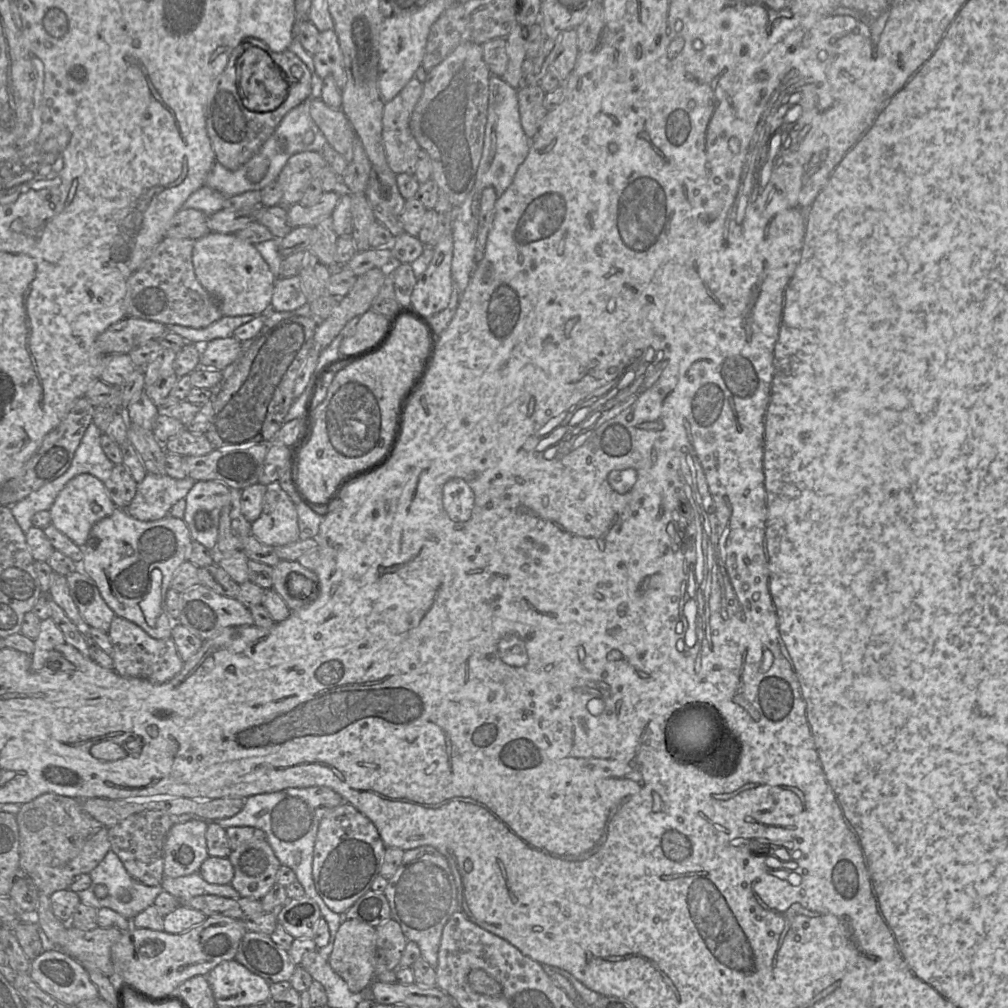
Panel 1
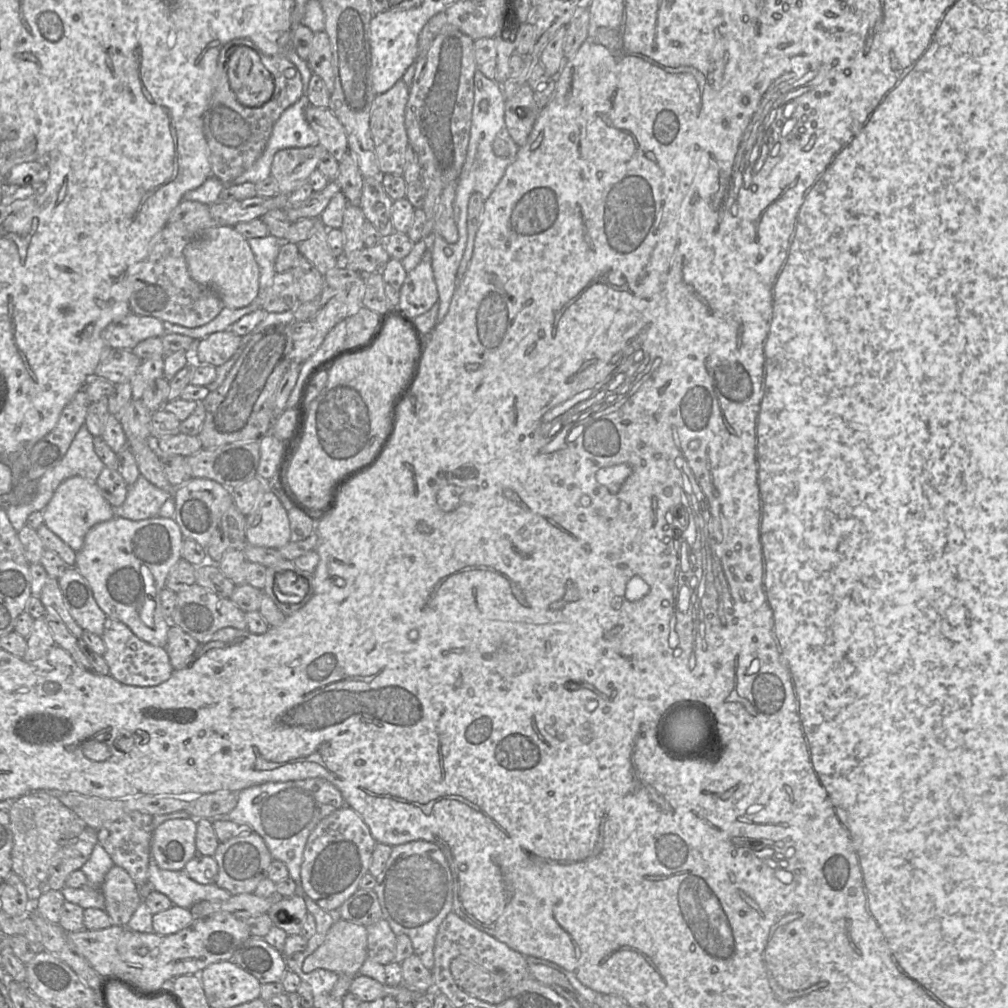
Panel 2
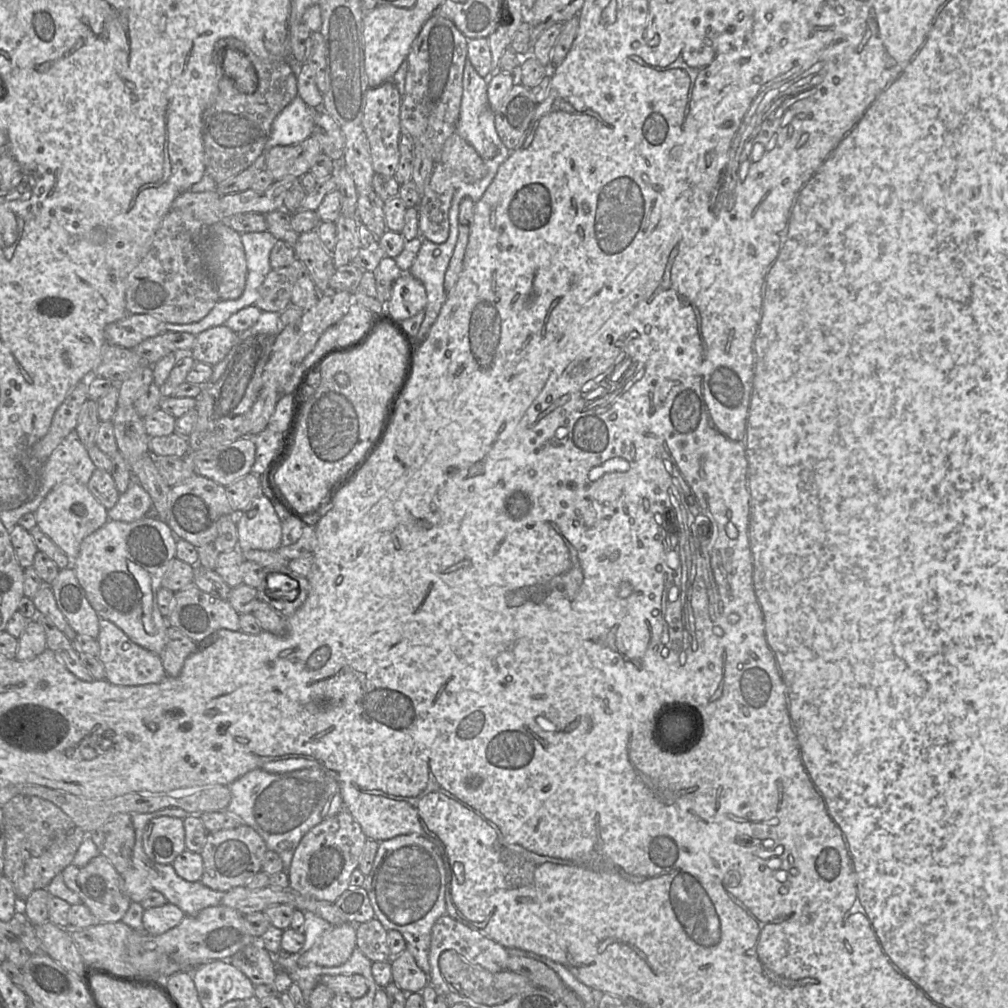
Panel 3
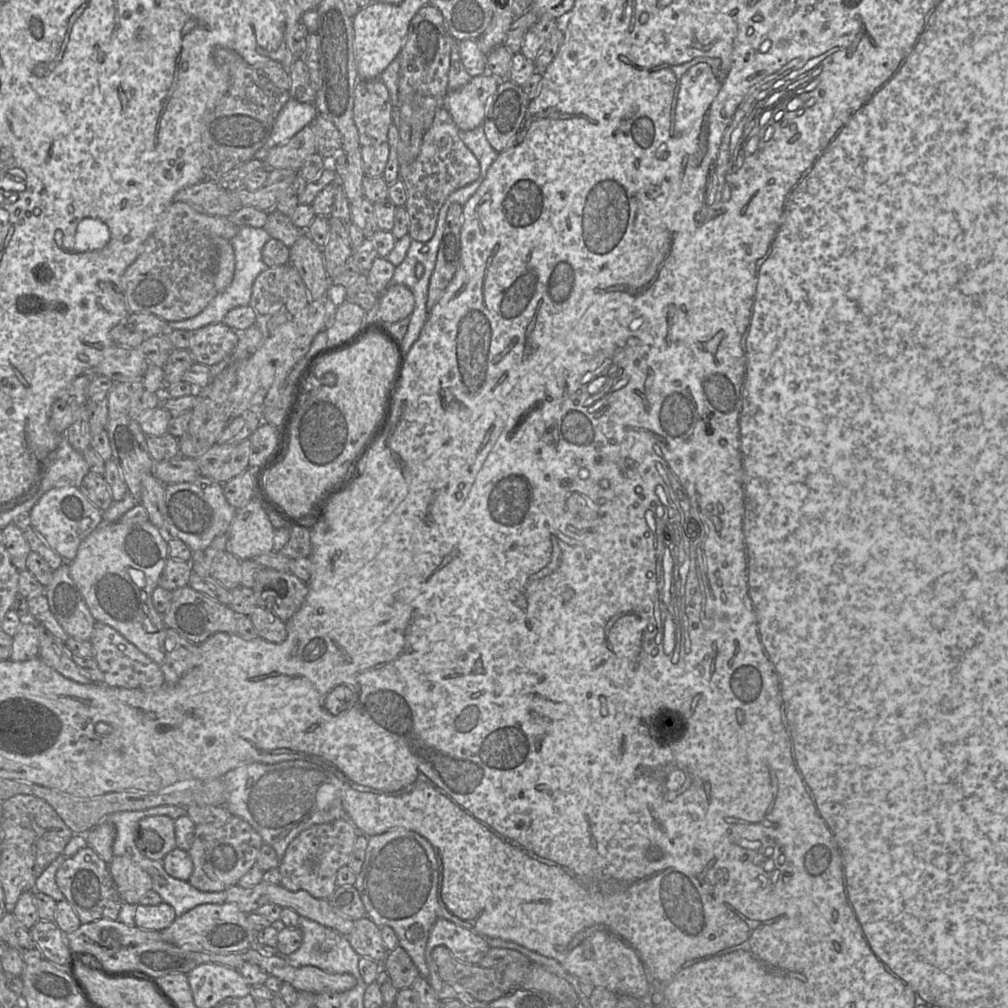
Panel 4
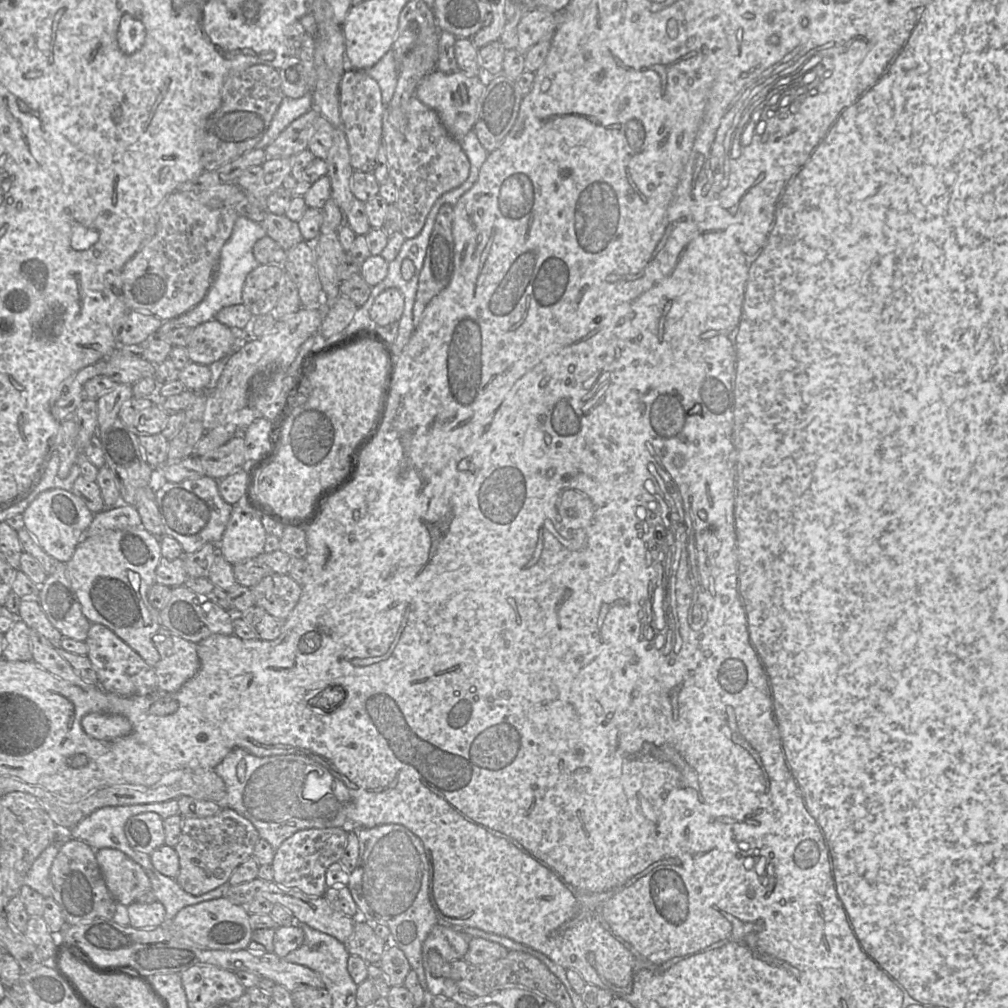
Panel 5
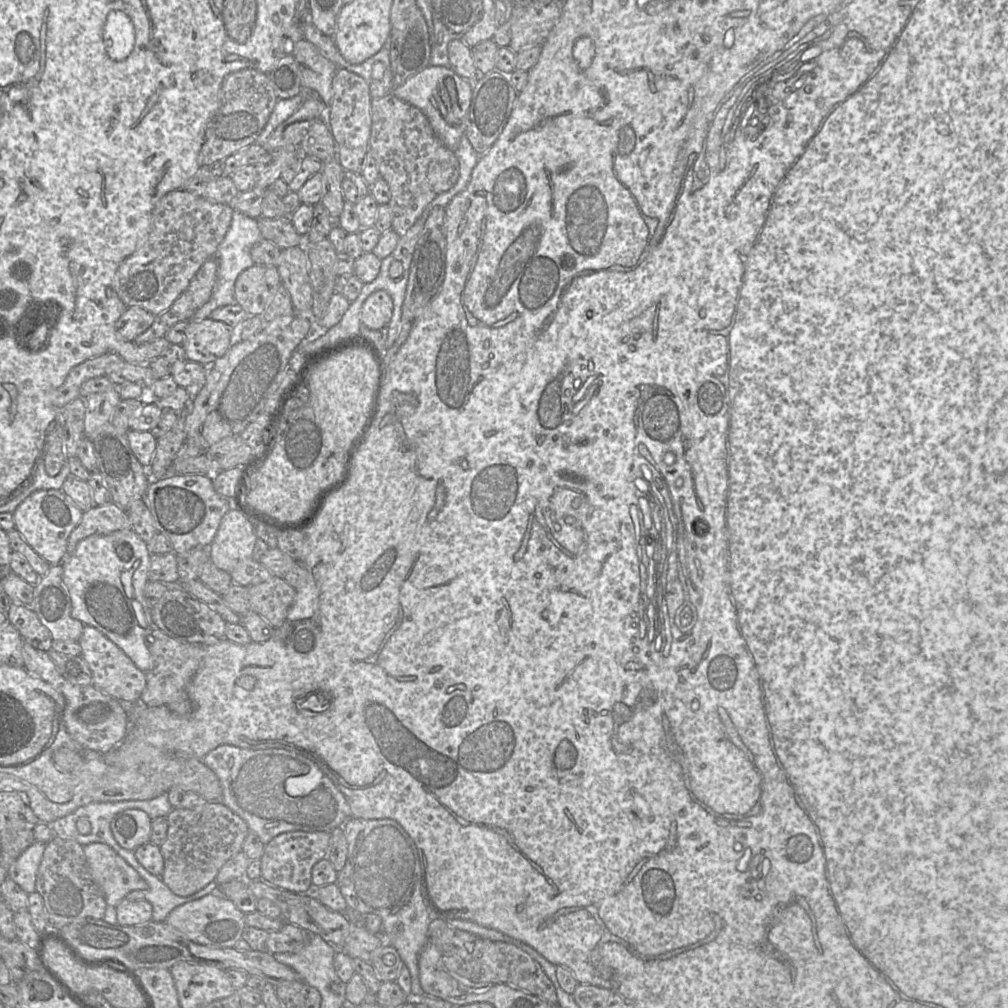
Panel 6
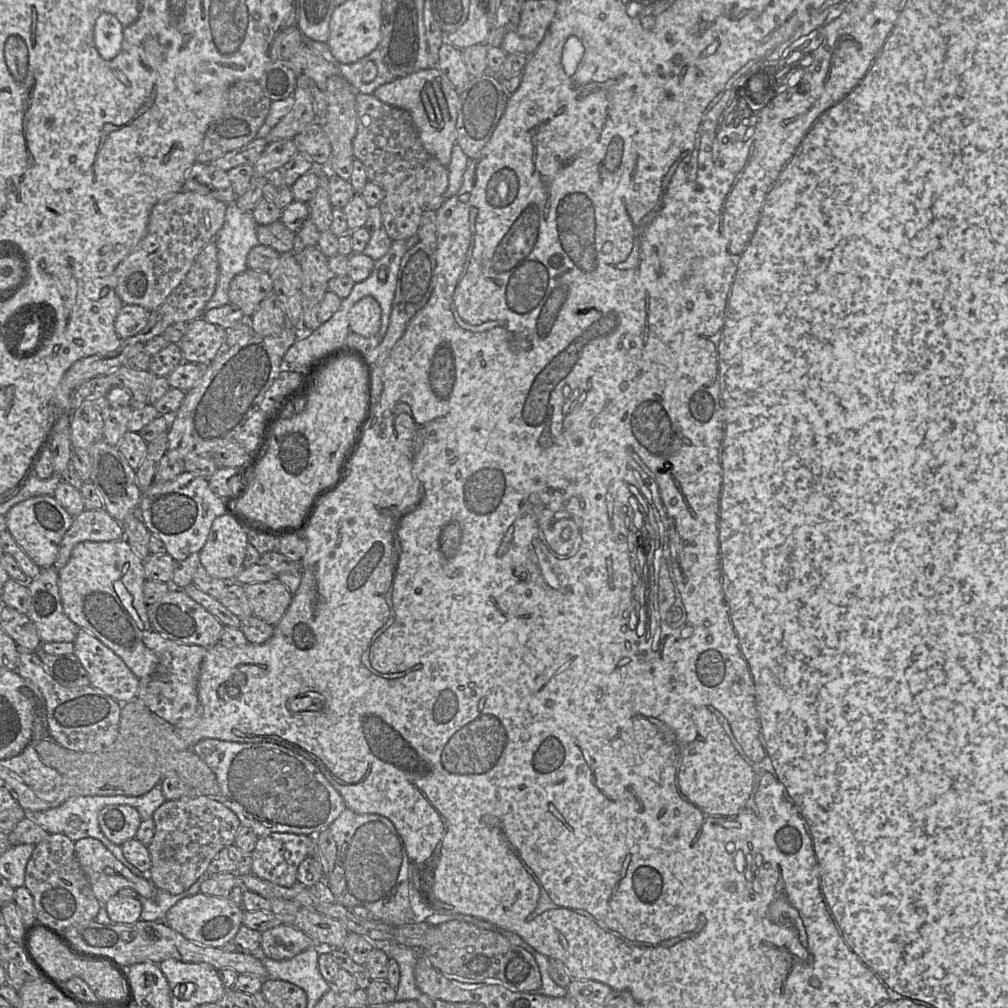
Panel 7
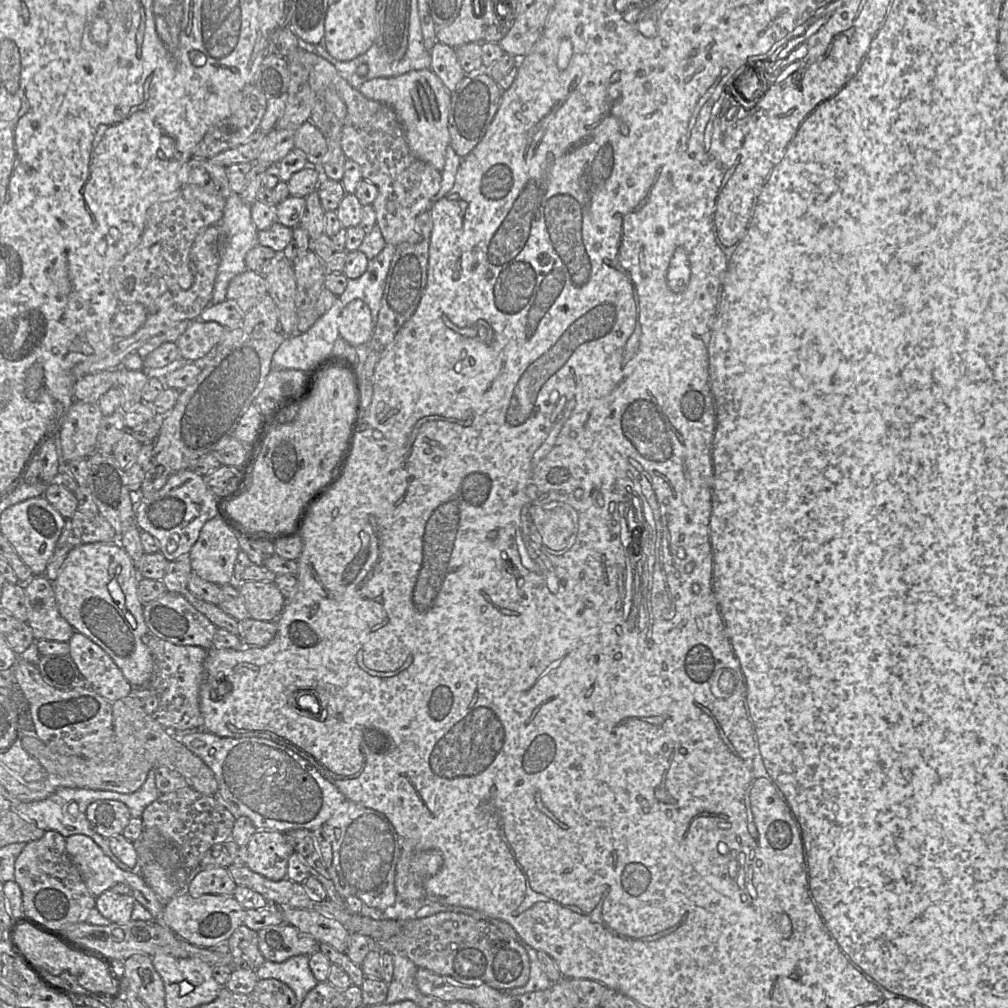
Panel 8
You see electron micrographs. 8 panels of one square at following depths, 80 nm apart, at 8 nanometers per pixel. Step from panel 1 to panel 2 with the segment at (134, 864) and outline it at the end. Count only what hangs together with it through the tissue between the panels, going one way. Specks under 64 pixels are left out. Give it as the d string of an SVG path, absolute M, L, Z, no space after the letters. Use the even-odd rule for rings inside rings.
M131 811L98 830L98 843L107 851L116 866L124 869L137 886L146 887L148 865L151 859L154 815L140 811Z

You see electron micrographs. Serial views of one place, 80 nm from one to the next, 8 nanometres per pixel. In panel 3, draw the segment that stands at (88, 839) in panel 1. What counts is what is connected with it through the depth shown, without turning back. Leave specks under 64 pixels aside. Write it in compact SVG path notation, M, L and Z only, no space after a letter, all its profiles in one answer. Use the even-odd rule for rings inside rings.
M18 795L10 799L3 807L5 825L5 853L3 875L13 885L16 900L16 913L21 911L21 900L26 900L38 889L45 889L51 880L70 864L88 834L78 827L72 819L52 802L31 795Z

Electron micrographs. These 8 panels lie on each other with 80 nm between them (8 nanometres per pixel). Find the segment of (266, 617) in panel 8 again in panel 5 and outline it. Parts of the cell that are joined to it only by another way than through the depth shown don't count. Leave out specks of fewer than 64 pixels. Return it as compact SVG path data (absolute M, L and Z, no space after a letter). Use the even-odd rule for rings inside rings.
M270 572L250 589L255 605L279 621L287 619L302 593L302 586L288 574L275 572Z

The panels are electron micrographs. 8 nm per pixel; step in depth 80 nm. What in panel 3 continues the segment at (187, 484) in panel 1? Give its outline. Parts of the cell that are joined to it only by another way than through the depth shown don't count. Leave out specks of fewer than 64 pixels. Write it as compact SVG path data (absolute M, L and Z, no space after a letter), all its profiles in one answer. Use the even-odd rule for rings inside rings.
M132 480L126 492L120 494L114 507L108 510L108 520L134 522L146 516L152 508L150 495L138 482Z

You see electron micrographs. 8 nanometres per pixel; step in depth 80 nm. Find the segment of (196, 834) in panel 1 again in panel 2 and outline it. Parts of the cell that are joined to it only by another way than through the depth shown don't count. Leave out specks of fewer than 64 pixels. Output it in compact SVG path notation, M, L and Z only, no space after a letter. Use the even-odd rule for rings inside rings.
M171 819L153 831L151 856L161 869L180 871L197 855L197 820Z

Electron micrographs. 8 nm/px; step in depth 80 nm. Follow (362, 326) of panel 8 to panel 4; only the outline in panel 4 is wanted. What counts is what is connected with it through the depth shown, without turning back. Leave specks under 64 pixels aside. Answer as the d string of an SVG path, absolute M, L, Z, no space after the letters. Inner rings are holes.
M391 284L378 299L377 318L394 323L409 318L414 306L414 295L406 286Z

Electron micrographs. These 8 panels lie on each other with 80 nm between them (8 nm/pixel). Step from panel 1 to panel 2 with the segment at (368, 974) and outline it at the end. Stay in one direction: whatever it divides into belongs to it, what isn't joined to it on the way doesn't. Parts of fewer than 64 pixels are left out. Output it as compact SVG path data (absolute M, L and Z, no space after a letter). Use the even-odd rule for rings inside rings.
M337 920L327 932L324 942L308 956L302 965L304 972L325 969L335 972L339 978L331 991L331 996L342 999L348 992L352 980L359 975L359 970L368 958L367 929L346 920Z

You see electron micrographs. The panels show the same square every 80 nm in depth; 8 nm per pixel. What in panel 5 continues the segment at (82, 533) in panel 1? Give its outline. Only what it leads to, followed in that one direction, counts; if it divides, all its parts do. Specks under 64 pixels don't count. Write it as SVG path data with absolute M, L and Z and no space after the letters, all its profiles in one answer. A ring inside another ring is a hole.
M54 488L41 492L22 514L25 528L43 550L61 563L67 563L80 543L81 534L91 524L94 514L71 491Z

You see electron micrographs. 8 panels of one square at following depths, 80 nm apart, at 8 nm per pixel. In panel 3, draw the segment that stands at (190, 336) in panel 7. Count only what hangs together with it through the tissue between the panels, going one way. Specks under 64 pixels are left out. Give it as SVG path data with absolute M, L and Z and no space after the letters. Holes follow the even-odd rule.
M216 326L195 337L189 354L196 362L215 366L228 355L237 342L237 333L226 326Z

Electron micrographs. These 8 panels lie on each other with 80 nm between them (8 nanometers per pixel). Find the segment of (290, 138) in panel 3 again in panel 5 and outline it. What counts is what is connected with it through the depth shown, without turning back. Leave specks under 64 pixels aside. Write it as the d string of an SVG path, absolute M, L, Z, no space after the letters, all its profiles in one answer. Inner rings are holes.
M309 94L300 98L285 97L275 113L271 125L256 148L266 149L296 119L314 108Z

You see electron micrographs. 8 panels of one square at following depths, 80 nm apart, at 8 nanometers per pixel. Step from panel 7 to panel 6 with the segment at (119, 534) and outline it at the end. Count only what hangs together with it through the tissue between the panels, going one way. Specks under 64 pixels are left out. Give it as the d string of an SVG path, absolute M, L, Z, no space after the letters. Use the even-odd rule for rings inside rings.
M113 503L93 507L83 512L80 523L67 542L67 556L72 555L78 542L92 535L108 535L119 530L131 530L127 511Z

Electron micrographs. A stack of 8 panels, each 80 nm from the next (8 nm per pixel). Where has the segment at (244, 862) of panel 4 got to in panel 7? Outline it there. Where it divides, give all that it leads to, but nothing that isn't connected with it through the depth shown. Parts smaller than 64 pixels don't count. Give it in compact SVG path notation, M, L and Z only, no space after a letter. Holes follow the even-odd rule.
M203 795L166 800L152 816L155 832L147 845L151 856L150 879L158 888L171 894L180 894L188 890L207 871L215 856L226 846L234 844L241 825L236 814L221 802Z

